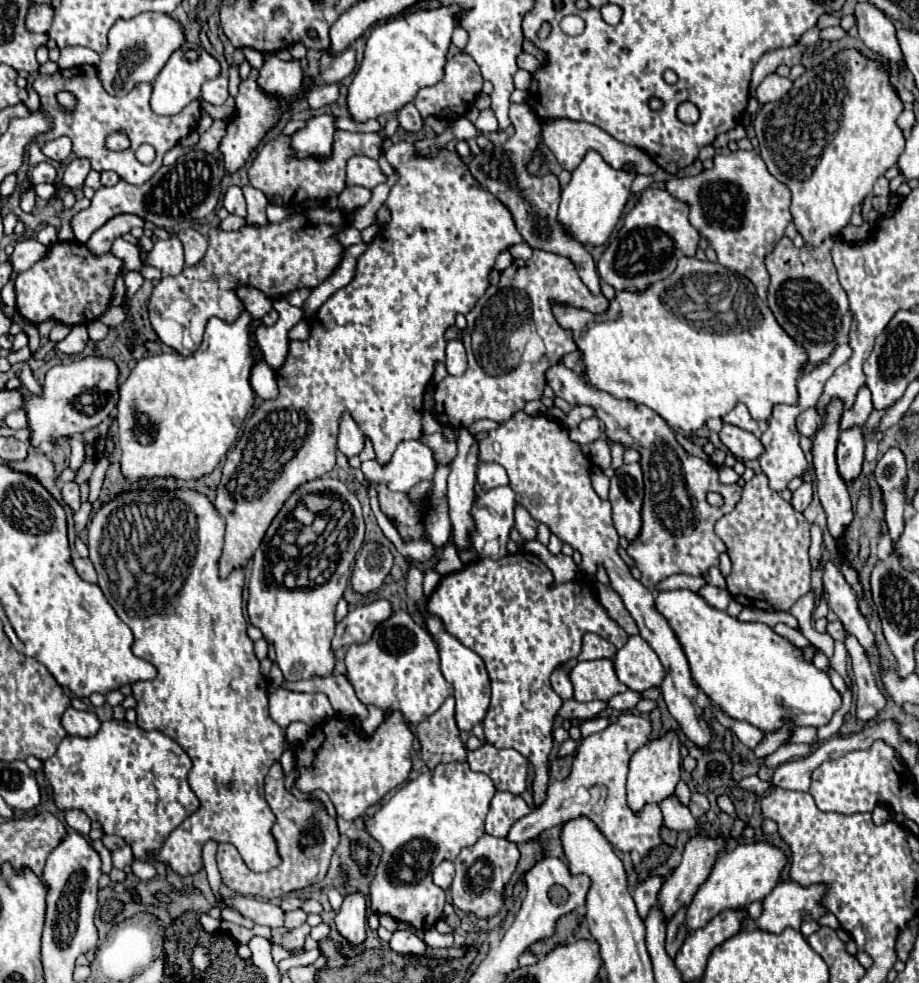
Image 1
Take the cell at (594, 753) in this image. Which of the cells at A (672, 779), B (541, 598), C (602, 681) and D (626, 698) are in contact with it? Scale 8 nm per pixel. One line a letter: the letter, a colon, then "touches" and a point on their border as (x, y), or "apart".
A: touches (626, 780)
B: touches (546, 795)
C: apart
D: touches (625, 711)

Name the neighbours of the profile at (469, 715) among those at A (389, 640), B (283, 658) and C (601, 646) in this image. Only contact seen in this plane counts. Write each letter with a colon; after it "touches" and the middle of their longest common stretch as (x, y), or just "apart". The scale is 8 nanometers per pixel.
A: touches (439, 660)
B: apart
C: apart

